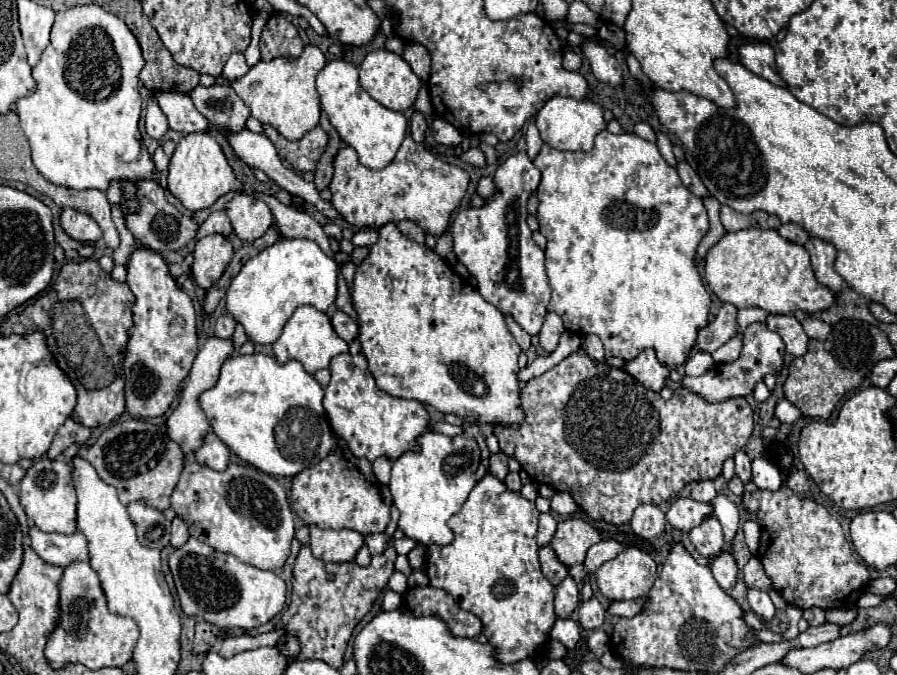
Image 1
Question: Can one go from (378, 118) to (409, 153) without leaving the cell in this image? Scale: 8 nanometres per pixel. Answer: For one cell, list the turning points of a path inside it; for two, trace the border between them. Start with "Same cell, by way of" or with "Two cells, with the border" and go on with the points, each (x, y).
Two cells, with the border (343, 144), (349, 145), (356, 151), (358, 159), (364, 167), (378, 170), (384, 169), (386, 165), (390, 165), (394, 161), (404, 139), (408, 135)

